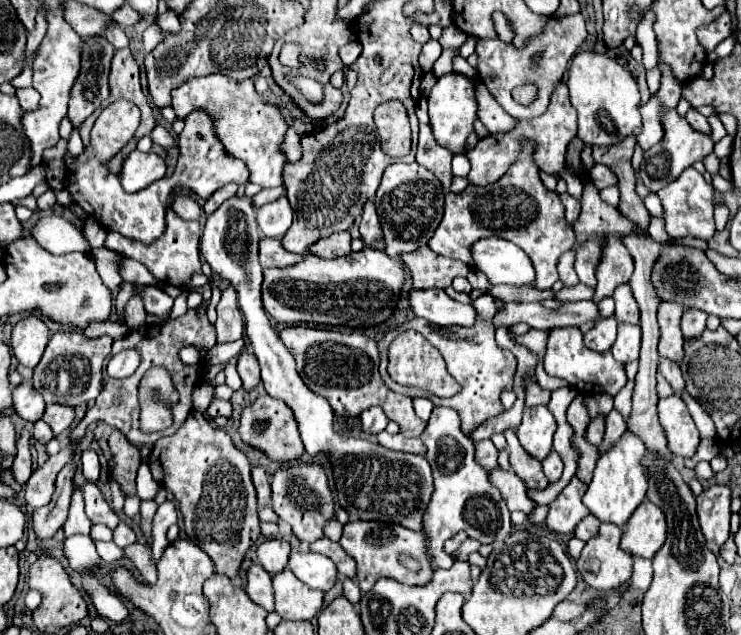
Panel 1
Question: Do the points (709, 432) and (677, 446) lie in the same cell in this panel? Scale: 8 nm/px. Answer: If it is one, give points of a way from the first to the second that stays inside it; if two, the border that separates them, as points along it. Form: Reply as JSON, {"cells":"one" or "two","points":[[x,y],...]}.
{"cells":"two","points":[[679,395],[687,405],[699,429],[700,439]]}

